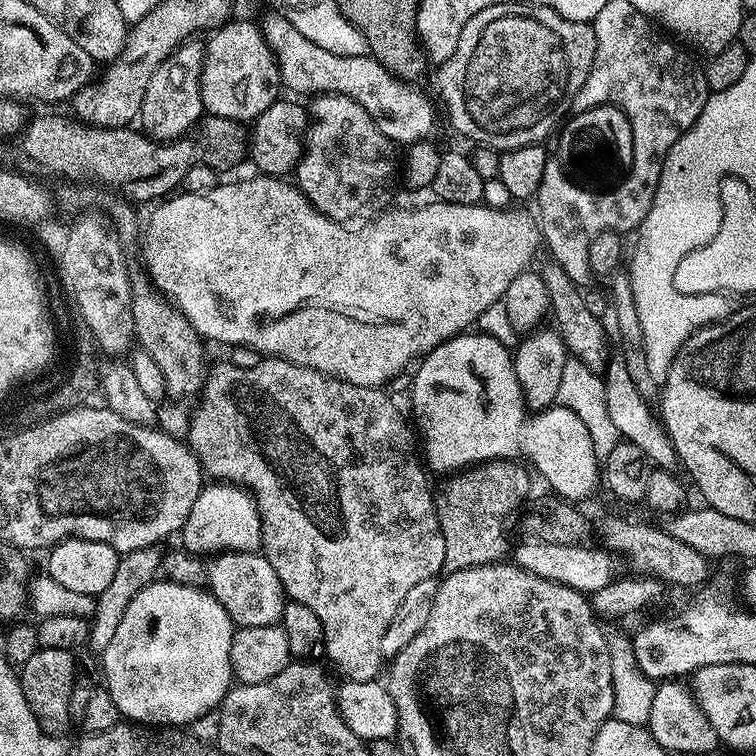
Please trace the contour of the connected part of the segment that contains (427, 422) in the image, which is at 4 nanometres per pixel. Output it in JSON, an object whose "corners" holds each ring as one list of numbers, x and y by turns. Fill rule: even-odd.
{"corners":[[461,334,439,344,415,365,416,377,413,375,410,380,412,412,422,441,422,456,433,473,450,474,486,460,524,458,524,428,528,428,532,416,526,413,524,395,512,365,513,353,494,338,472,335]]}

